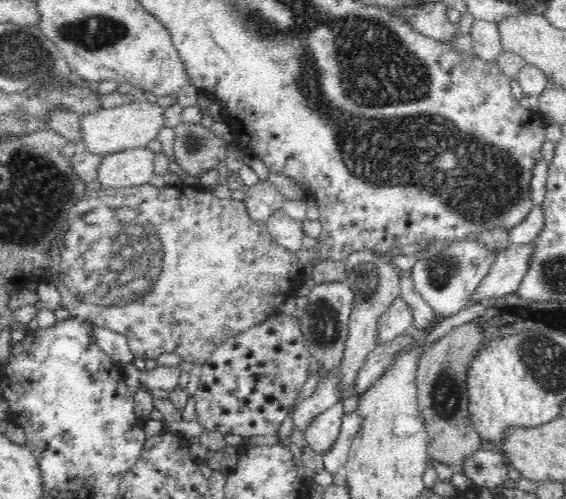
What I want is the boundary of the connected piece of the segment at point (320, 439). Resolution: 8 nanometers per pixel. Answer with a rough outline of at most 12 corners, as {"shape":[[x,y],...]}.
{"shape":[[343,403],[325,410],[306,431],[322,456],[338,442]]}

